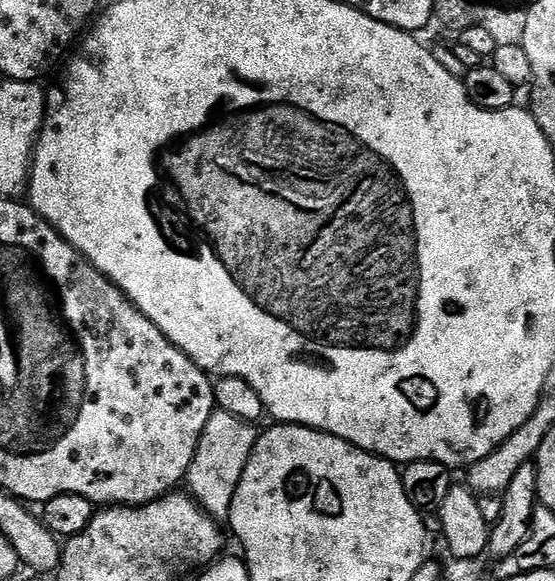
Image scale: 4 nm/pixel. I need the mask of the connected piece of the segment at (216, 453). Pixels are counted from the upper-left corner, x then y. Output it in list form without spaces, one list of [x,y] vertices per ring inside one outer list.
[[[217,411],[208,419],[208,423],[204,423],[204,435],[200,435],[200,443],[192,459],[192,467],[186,472],[184,485],[203,511],[215,519],[230,516],[236,487],[240,487],[240,475],[244,475],[244,467],[248,467],[248,459],[260,436],[259,430],[254,429],[257,428],[249,421]]]

